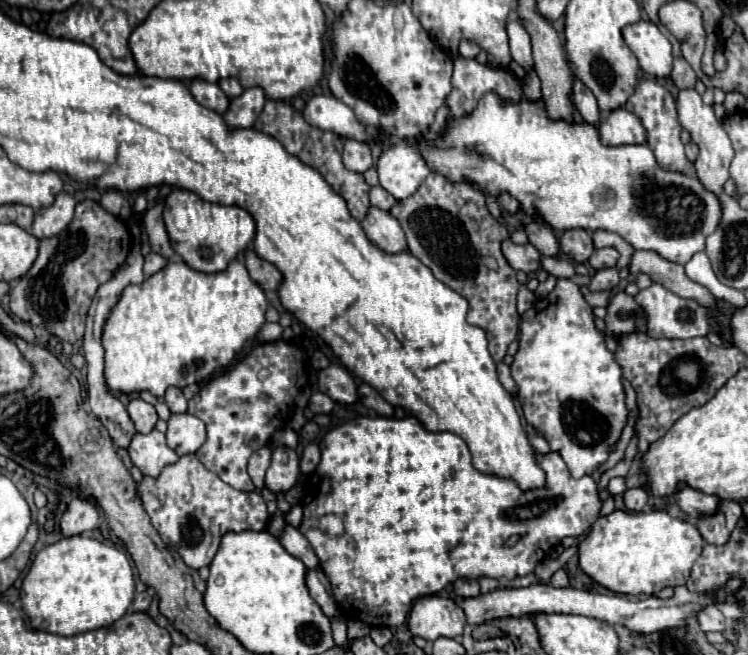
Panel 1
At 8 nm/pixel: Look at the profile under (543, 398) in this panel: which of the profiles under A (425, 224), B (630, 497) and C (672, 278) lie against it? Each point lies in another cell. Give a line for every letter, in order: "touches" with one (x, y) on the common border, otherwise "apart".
A: touches (518, 325)
B: apart
C: apart

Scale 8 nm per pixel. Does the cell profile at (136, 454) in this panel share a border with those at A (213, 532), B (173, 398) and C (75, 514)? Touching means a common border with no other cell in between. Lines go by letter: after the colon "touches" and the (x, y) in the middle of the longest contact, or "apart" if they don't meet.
A: touches (162, 470)
B: apart
C: apart

